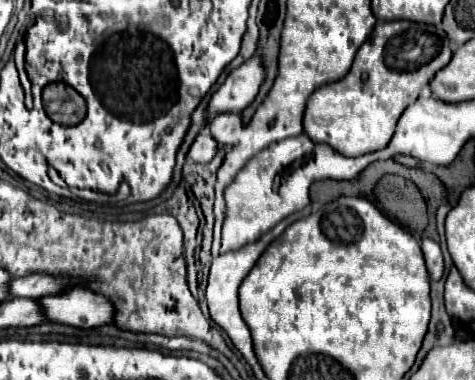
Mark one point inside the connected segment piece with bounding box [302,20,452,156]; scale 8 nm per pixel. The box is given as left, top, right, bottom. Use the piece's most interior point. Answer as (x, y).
(356, 115)

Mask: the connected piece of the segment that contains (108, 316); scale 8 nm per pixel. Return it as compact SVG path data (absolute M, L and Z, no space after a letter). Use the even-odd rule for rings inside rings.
M74 286L60 296L44 296L38 300L44 316L50 322L68 324L74 328L96 328L112 324L114 308L110 300L84 286Z

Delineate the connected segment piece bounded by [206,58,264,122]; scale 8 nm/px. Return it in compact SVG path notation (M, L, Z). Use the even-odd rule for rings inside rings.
M260 58L246 60L240 68L236 68L226 82L212 94L206 110L208 122L218 114L240 114L258 94L258 88L264 78L264 66Z

